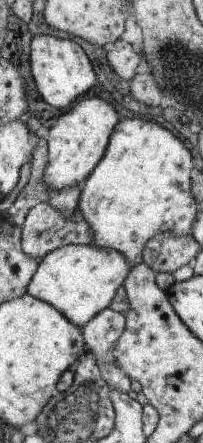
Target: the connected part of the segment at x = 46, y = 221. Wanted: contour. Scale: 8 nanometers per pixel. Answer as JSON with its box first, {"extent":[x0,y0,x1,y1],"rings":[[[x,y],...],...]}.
{"extent":[22,203,92,259],"rings":[[[39,203],[22,226],[22,248],[26,255],[43,259],[68,244],[92,244],[92,232],[78,211],[63,216],[49,203]]]}

